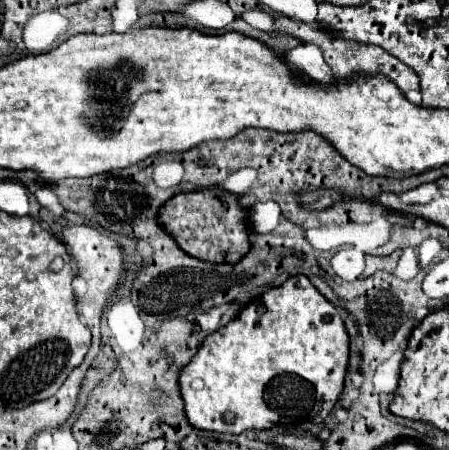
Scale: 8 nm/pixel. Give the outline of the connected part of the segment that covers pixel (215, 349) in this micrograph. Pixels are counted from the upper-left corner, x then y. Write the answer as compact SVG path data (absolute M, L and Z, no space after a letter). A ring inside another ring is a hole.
M291 276L285 284L267 290L261 300L251 302L225 328L207 336L199 352L183 368L179 384L191 426L199 430L241 434L273 426L325 422L339 402L347 370L349 334L337 308L309 282L307 276Z

